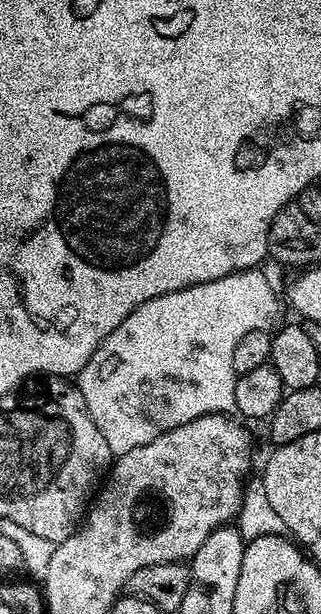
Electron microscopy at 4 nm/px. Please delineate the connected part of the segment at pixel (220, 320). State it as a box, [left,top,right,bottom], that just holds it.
[78,268,281,456]

